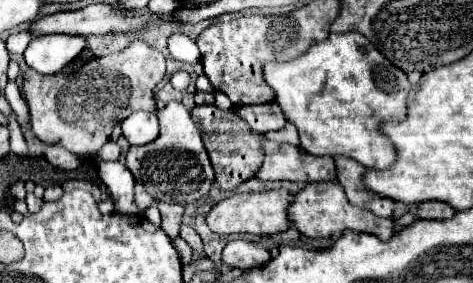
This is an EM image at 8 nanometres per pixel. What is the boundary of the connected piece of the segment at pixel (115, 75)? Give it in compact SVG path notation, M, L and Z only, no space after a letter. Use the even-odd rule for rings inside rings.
M134 41L124 51L92 59L71 75L42 75L34 69L26 69L22 75L22 93L30 107L34 135L46 145L60 145L76 155L94 155L104 143L108 143L114 125L122 123L122 119L130 113L140 109L156 109L152 89L162 81L164 69L162 53L142 41ZM76 85L84 85L82 91L80 87L76 91Z

